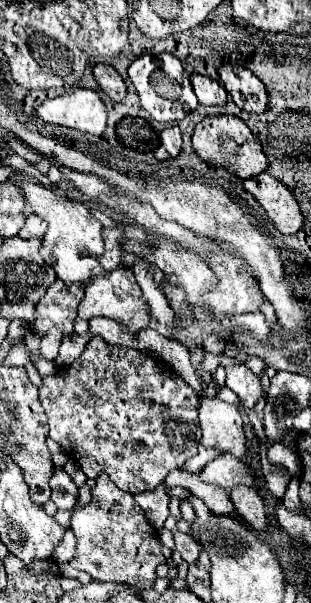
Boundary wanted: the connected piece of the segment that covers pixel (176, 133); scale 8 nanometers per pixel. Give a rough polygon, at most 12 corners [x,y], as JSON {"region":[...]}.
{"region":[[178,126],[160,132],[158,160],[176,158],[182,150]]}

